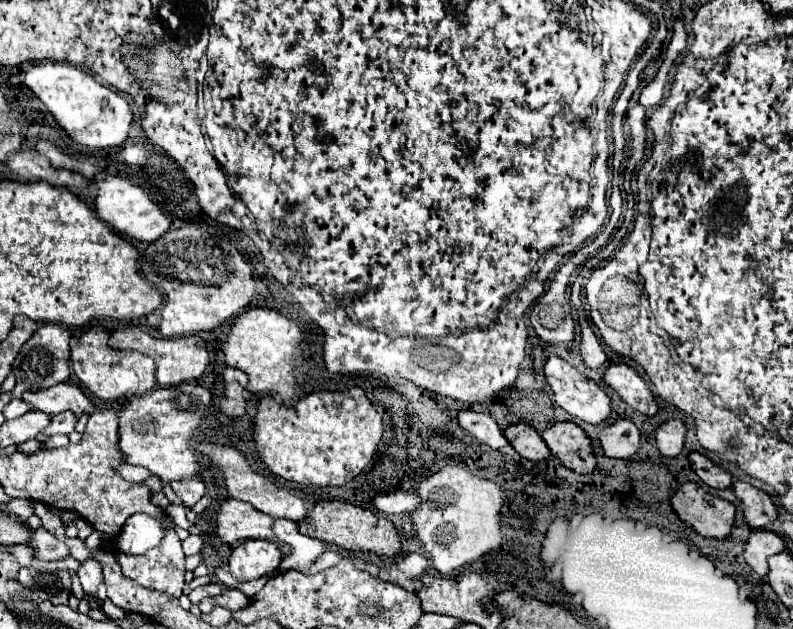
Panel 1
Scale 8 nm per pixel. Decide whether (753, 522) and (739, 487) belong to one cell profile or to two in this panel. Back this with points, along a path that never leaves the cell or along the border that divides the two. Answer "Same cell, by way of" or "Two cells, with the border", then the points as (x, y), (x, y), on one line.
Same cell, by way of (752, 517)

